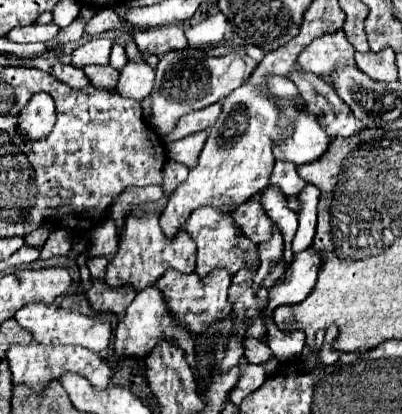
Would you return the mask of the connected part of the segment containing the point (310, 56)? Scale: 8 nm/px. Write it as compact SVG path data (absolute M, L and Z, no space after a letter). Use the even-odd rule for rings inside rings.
M334 32L314 40L298 58L302 70L312 72L316 76L328 78L336 68L342 66L356 66L354 62L354 48L346 40L344 32Z

